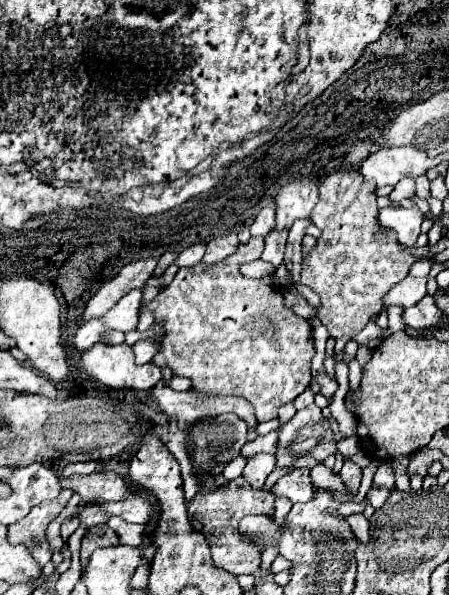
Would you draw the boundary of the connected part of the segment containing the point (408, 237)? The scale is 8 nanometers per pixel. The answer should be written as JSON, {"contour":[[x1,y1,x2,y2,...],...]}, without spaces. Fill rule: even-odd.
{"contour":[[387,207,381,209,379,221,383,227,393,229,399,235,399,243,405,247,415,247,417,237,421,233,423,213,419,209,401,209,401,207]]}

